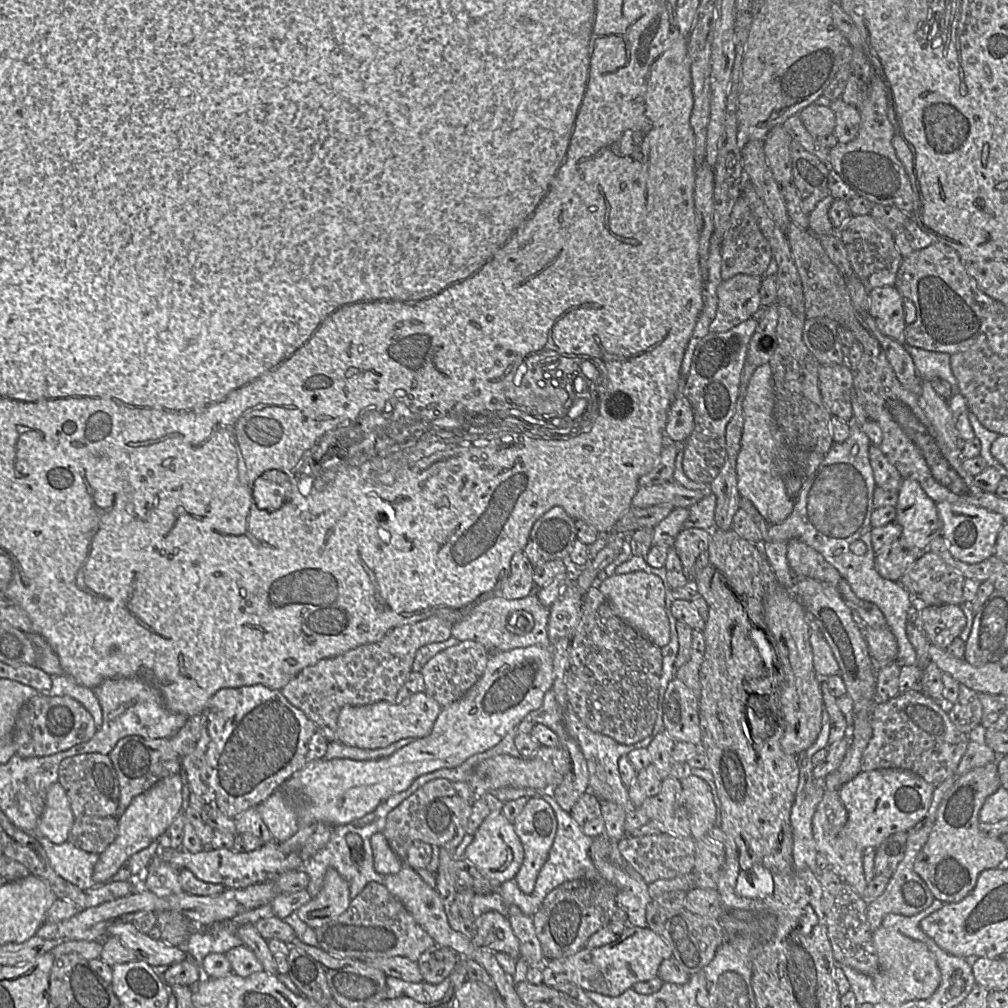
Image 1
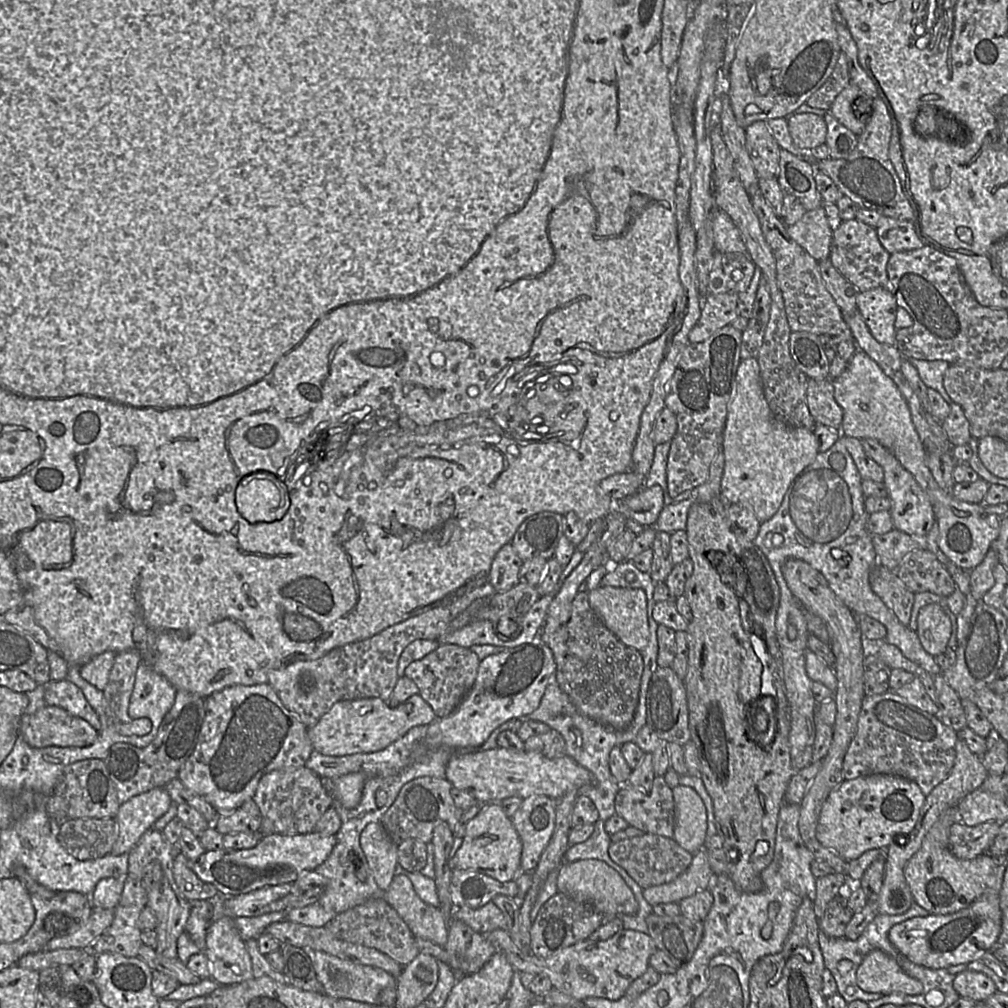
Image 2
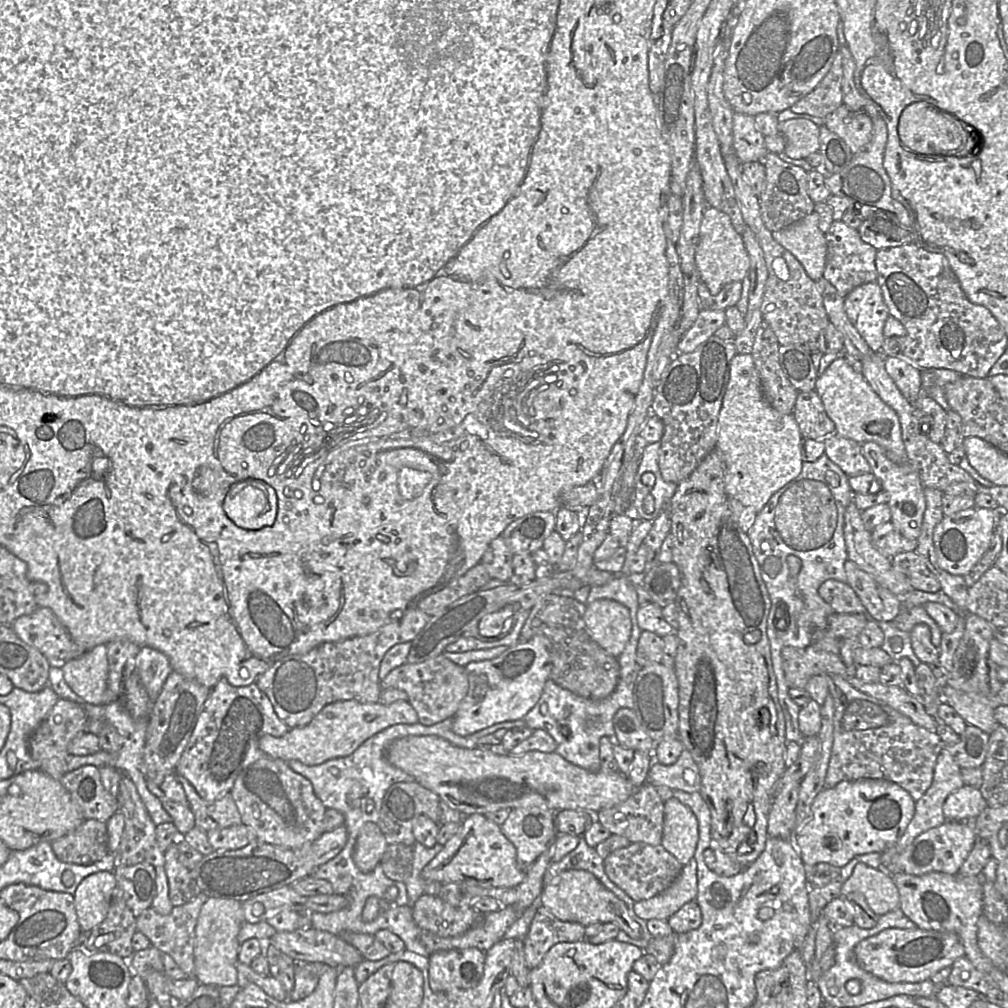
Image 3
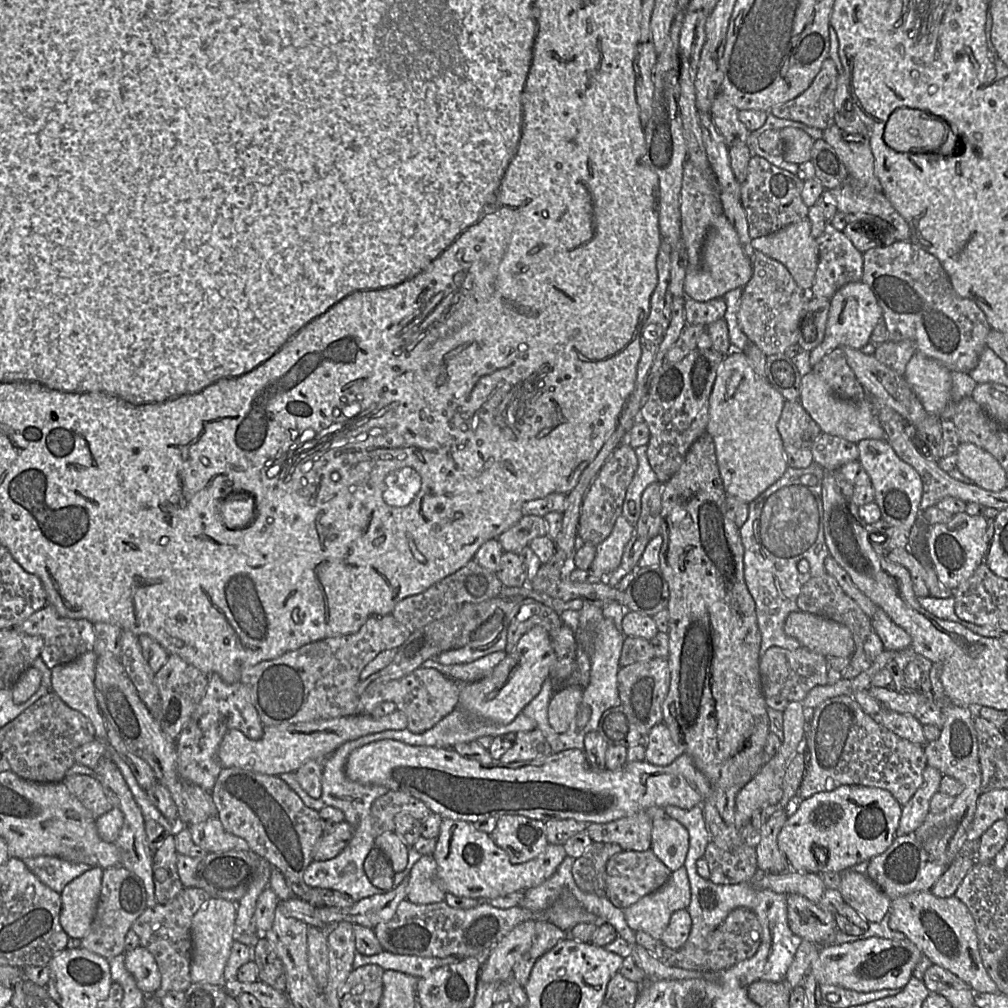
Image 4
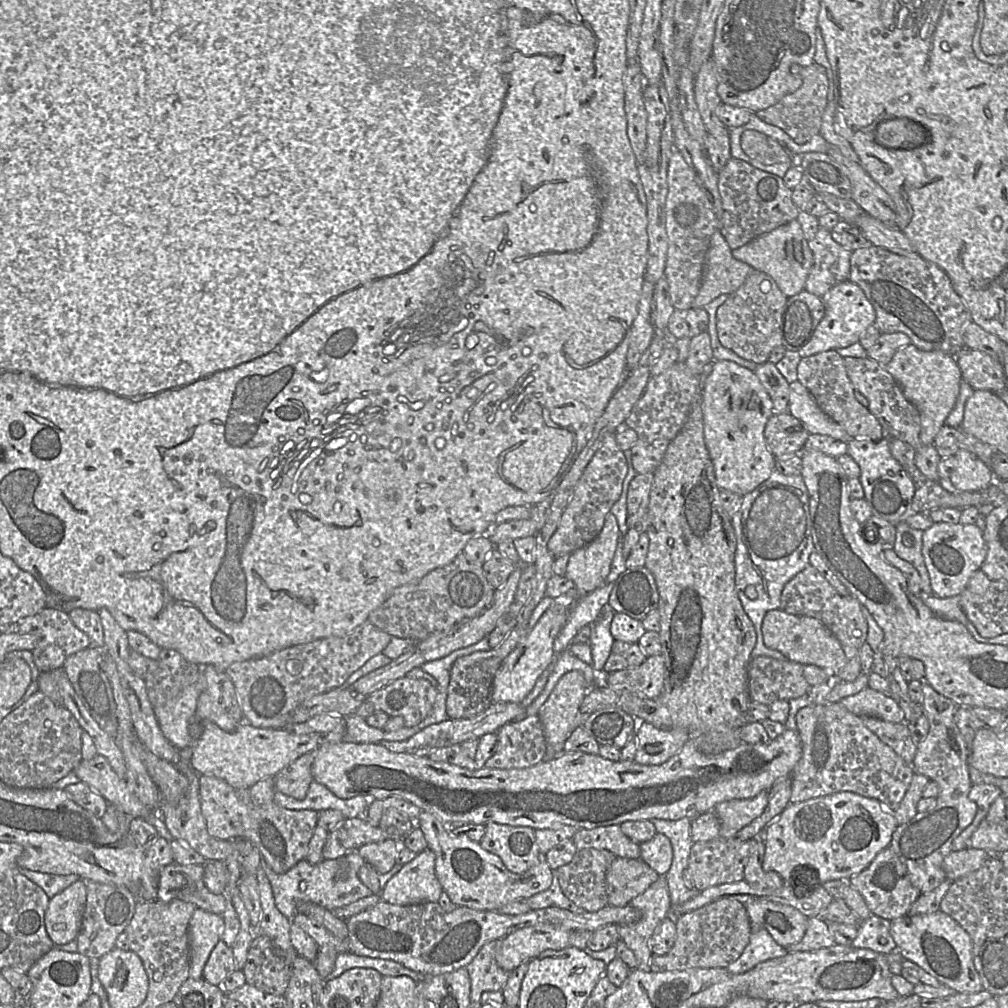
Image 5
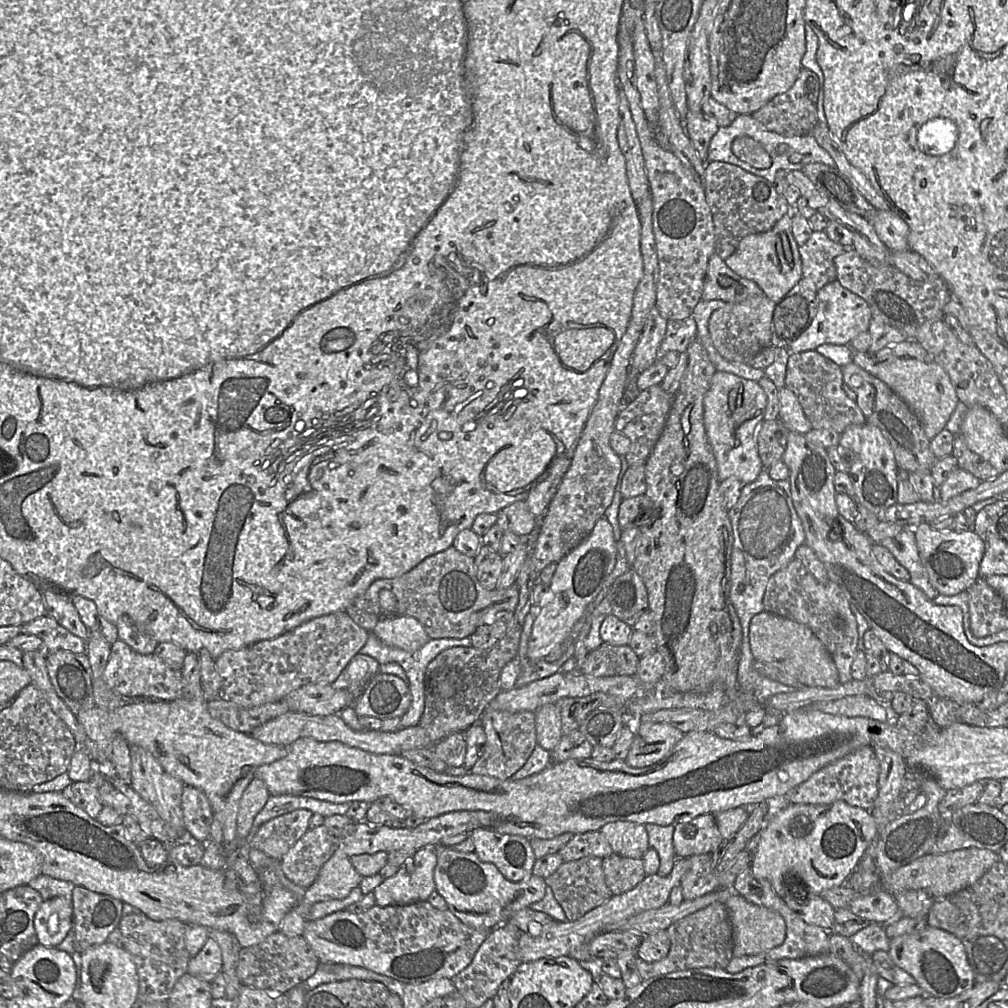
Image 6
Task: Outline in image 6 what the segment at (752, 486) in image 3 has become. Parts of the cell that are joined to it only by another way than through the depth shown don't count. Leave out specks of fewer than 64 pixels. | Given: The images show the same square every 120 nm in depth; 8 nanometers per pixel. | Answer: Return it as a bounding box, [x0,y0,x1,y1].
[703,371,766,484]

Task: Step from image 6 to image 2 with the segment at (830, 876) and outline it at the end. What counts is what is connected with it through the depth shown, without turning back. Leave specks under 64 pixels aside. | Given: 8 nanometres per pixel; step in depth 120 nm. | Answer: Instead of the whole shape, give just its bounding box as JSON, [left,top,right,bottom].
[816,774,925,861]

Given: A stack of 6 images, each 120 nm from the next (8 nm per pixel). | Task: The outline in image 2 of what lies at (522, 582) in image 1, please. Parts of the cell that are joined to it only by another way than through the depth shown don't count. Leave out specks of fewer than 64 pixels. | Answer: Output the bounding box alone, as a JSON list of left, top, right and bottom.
[488,543,523,592]

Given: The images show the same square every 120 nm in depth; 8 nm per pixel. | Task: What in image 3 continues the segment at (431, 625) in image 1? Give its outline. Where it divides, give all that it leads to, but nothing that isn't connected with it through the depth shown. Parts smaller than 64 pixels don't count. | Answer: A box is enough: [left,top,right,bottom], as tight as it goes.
[255,608,430,729]

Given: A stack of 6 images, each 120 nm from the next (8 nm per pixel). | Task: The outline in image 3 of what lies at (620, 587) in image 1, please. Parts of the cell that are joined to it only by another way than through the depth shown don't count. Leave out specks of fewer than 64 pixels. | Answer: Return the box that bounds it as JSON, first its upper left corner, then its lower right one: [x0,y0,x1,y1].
[584,599,632,657]

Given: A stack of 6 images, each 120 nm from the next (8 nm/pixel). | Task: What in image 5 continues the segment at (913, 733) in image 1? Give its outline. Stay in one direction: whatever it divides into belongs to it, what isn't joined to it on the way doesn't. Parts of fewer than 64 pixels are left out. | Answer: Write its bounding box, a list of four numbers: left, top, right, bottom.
[790,702,914,812]

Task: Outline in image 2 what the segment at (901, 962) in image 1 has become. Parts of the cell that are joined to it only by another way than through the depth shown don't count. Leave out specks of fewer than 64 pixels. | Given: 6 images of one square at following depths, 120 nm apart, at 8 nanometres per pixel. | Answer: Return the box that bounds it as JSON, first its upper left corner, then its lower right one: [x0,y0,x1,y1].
[856,949,922,996]

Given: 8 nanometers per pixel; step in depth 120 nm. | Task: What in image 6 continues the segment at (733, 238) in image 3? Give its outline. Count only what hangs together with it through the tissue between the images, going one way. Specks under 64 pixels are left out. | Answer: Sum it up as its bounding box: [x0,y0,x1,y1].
[701,254,762,303]

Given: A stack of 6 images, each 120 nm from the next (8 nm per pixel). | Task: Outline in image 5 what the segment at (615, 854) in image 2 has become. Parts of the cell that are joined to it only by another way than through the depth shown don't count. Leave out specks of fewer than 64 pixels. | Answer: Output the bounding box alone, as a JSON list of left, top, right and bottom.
[606,857,660,907]

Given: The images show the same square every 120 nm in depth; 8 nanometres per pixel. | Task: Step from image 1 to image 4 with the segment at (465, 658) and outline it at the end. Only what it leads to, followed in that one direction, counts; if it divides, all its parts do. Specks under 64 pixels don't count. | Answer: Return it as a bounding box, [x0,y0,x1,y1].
[359,666,459,733]

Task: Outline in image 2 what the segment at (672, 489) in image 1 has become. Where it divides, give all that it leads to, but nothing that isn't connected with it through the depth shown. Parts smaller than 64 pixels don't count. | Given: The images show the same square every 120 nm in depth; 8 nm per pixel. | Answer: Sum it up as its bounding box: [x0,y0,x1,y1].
[617,485,665,526]

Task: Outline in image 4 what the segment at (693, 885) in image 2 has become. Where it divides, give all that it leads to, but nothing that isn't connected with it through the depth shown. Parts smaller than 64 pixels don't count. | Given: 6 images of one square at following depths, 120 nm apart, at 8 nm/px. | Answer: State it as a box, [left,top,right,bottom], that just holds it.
[624,866,690,940]

